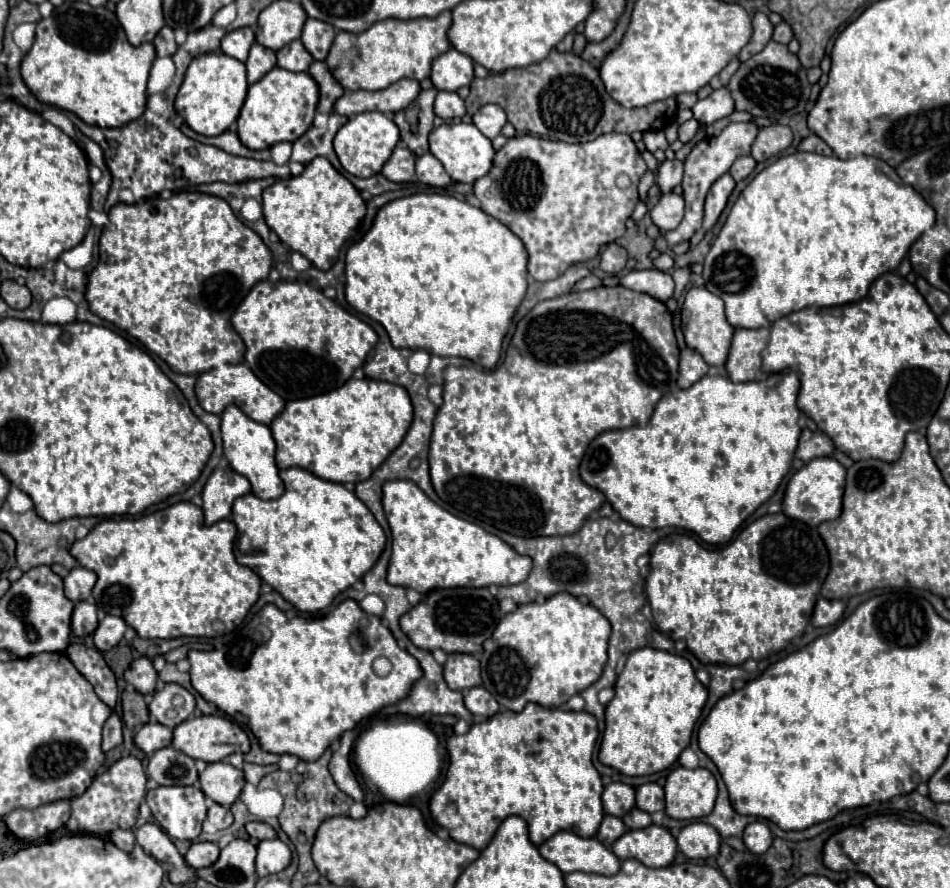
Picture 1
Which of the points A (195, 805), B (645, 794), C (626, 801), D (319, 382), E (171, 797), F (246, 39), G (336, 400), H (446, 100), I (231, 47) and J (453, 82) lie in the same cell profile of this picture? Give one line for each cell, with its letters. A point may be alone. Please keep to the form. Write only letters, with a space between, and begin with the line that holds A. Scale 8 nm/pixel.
A E
B
C
D
F I
G
H
J

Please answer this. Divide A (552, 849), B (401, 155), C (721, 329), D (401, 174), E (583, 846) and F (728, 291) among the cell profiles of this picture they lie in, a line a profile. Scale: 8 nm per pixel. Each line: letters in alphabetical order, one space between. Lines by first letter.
A E
B D
C
F

